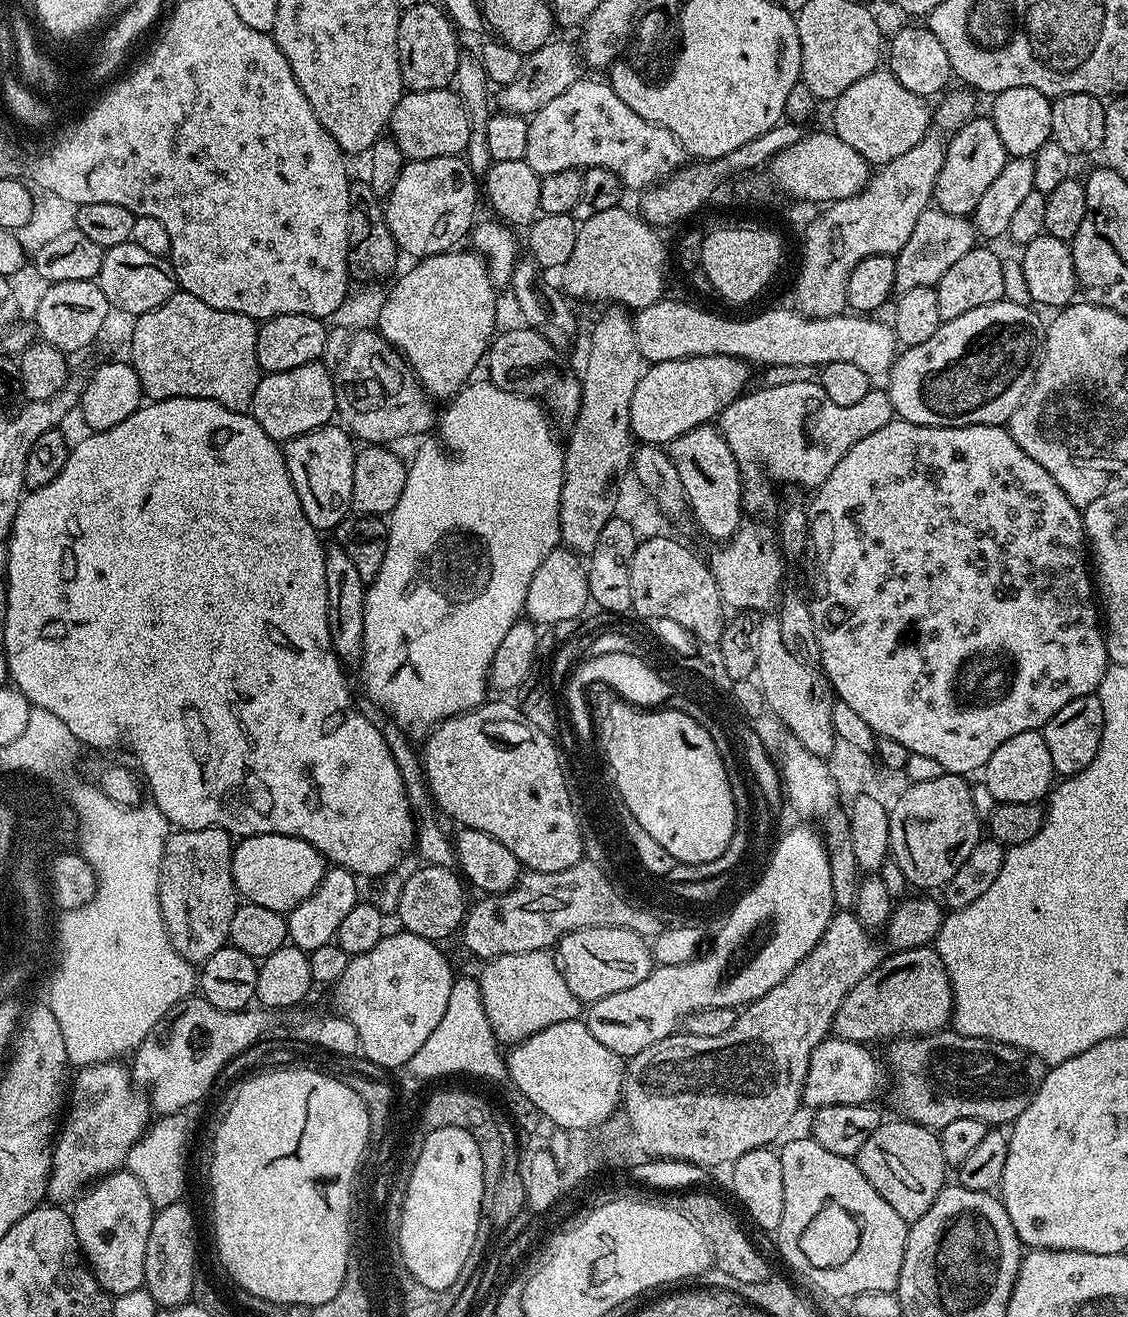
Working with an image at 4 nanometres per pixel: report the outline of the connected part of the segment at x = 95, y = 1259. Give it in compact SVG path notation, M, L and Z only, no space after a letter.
M126 1170L109 1172L71 1205L70 1215L81 1253L109 1296L115 1298L144 1288L146 1238L150 1238L154 1209L134 1174Z

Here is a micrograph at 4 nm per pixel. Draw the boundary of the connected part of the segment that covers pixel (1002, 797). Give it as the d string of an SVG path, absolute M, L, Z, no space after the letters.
M1043 731L1014 734L1014 738L1006 738L994 754L990 754L987 764L982 769L982 782L994 794L997 802L1030 802L1035 804L1049 795L1054 784L1054 773L1050 762L1050 750L1044 741Z

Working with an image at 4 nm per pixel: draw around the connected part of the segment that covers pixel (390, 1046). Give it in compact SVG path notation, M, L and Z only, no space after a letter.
M395 931L385 934L374 950L366 950L366 954L351 957L342 978L338 978L331 989L332 1004L336 1007L333 1009L346 1017L354 1030L358 1030L363 1059L376 1063L383 1070L398 1070L417 1055L418 1050L422 1050L426 1038L430 1038L438 1022L442 1022L454 987L452 964L444 957L440 949L443 947L437 941L427 940L413 932Z

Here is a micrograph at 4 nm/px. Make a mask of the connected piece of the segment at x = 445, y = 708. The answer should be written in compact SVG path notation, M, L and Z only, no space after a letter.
M481 378L477 384L465 384L447 401L446 407L448 409L439 417L434 434L423 441L425 444L417 450L416 457L408 464L406 490L402 490L398 506L394 506L386 520L386 558L382 558L382 566L375 576L371 577L364 594L364 639L358 665L364 692L378 707L385 708L392 715L391 719L403 732L413 737L423 737L442 721L485 703L484 691L489 691L490 688L488 671L494 653L502 643L502 638L506 638L510 626L514 626L517 620L521 619L526 590L530 590L530 578L534 578L534 570L538 570L538 566L542 566L542 558L546 558L546 554L553 552L561 543L560 499L564 481L564 450L561 441L556 441L556 436L548 425L550 416L545 405L531 396L519 396L510 390L502 390L487 379Z

